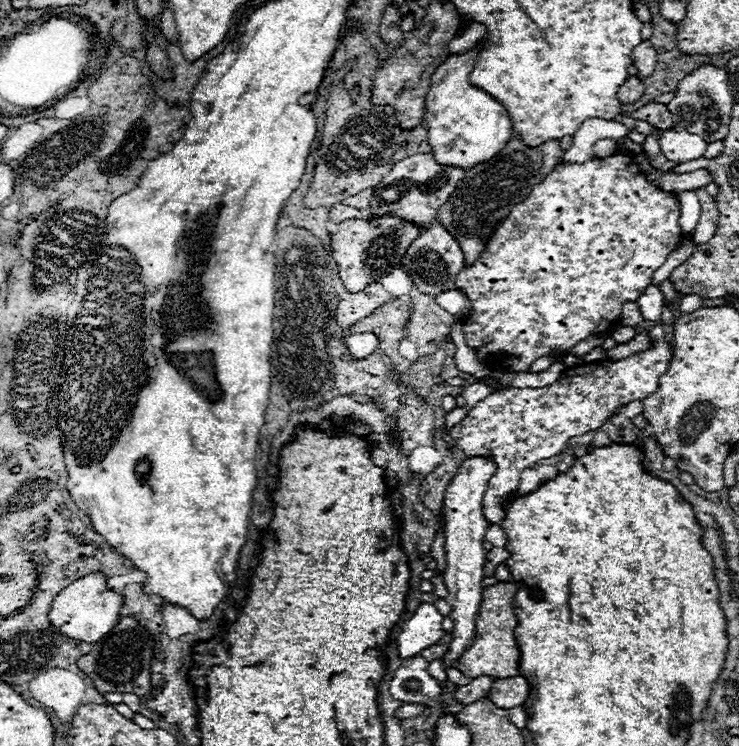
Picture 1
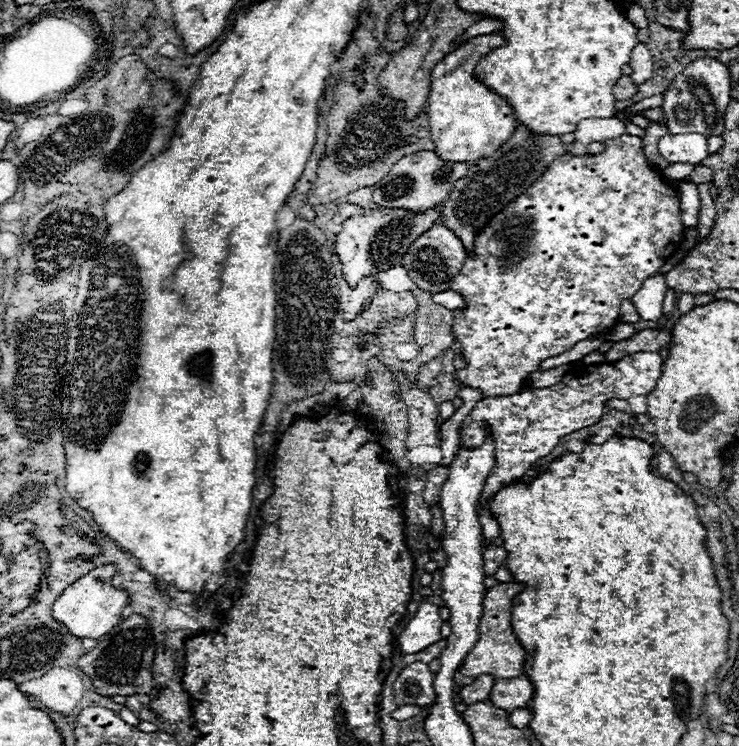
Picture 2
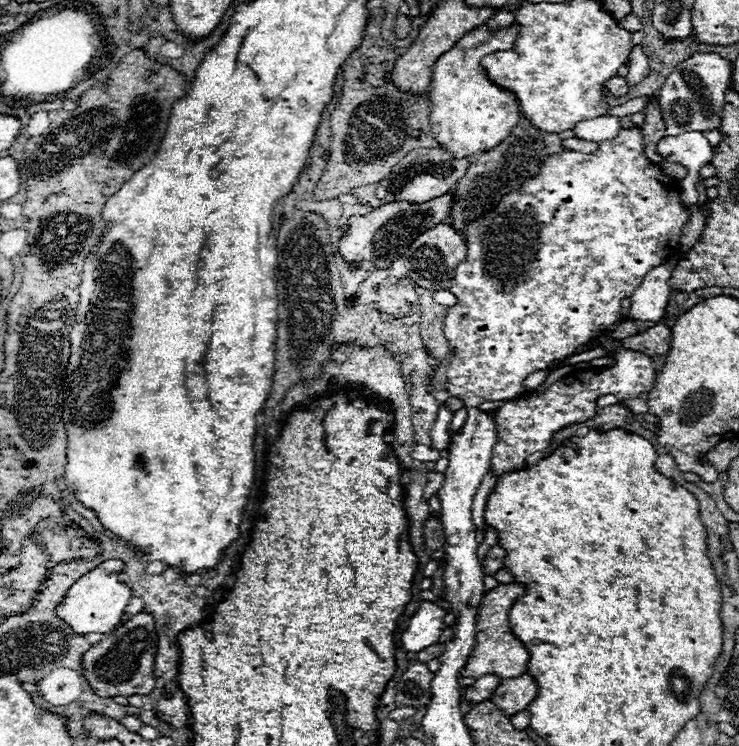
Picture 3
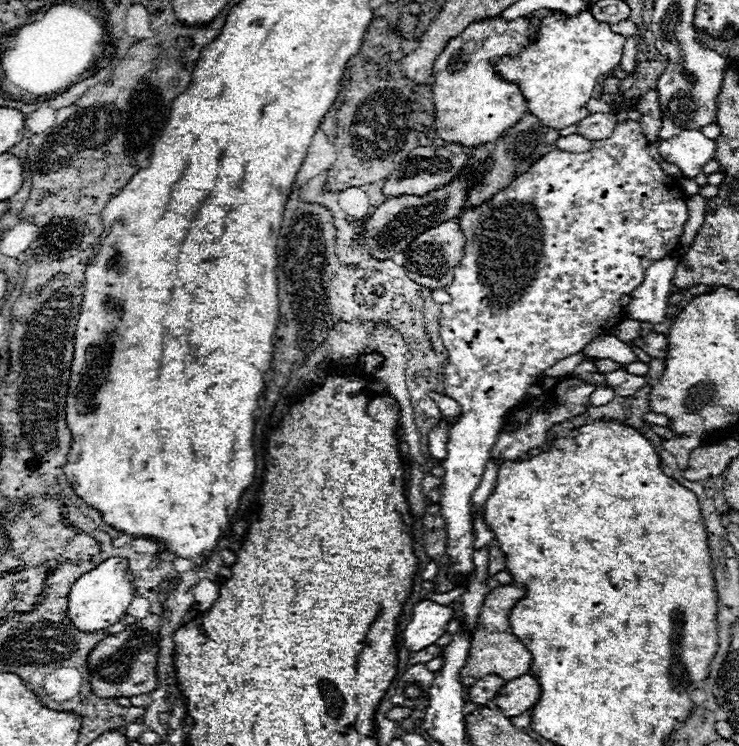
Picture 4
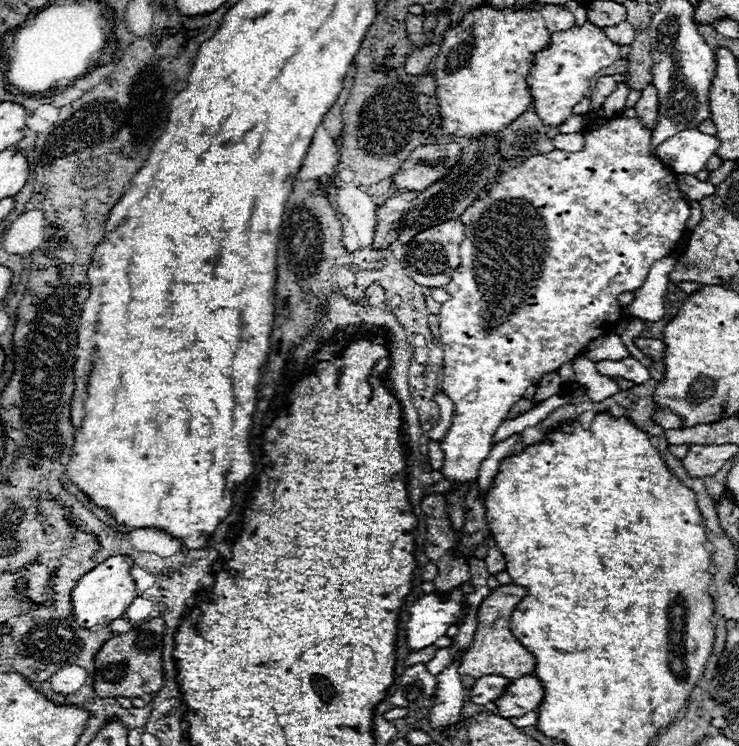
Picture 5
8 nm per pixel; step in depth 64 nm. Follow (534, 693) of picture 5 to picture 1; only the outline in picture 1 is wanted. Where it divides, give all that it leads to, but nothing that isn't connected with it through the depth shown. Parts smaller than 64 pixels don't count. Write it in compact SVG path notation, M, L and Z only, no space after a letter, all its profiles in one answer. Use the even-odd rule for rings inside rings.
M522 676L514 678L498 678L494 680L488 698L504 710L510 710L514 706L522 706L526 702L526 696L530 694L530 686Z

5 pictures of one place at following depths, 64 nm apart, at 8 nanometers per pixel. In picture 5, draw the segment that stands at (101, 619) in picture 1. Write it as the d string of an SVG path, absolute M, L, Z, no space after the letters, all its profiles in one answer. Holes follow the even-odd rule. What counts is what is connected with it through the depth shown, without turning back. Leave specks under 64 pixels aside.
M112 556L78 580L78 584L72 588L72 614L82 628L108 626L112 620L124 616L126 608L138 596L130 570L132 570L130 556Z

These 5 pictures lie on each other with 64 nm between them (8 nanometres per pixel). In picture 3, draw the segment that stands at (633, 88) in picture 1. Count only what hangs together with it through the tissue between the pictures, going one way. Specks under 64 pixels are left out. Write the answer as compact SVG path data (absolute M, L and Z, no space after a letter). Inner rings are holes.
M614 76L614 78L608 82L608 90L610 90L610 94L614 94L616 98L620 98L620 96L624 96L624 94L630 92L630 84L628 84L626 78L622 78L622 76Z

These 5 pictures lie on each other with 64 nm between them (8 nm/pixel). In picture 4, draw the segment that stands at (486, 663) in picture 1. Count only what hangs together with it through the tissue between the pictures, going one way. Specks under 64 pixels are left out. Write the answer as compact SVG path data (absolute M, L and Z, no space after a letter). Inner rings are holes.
M498 586L494 590L490 590L490 594L484 598L476 628L472 632L472 648L470 654L466 658L464 668L460 670L462 676L474 676L474 678L482 678L488 674L498 674L504 680L512 680L518 678L522 674L526 674L530 670L532 664L532 654L526 650L526 646L520 644L520 640L512 634L510 630L510 610L514 608L514 604L526 594L524 586Z

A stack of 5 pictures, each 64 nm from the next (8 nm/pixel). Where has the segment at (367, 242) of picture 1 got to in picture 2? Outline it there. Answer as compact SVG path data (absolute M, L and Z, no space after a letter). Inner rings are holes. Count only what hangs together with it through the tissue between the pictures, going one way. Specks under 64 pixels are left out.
M378 208L368 216L352 216L342 222L342 230L336 234L336 256L342 264L342 274L350 288L356 288L364 276L374 276L378 272L390 270L406 254L408 246L422 234L426 228L432 228L440 220L440 210L434 208L424 214L410 214L398 208Z

